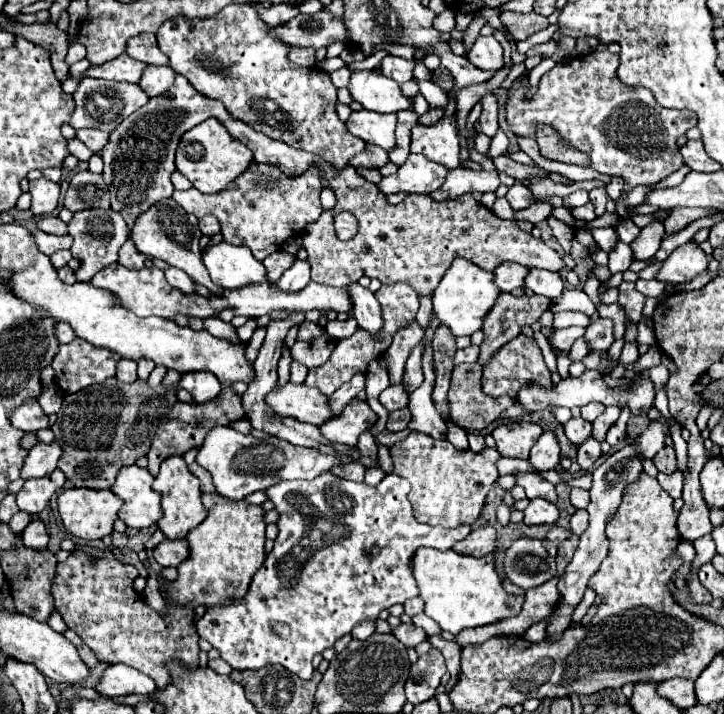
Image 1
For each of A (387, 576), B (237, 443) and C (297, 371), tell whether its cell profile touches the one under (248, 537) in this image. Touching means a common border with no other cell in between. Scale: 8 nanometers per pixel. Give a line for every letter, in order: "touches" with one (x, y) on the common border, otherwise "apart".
A: touches (246, 590)
B: touches (228, 498)
C: apart

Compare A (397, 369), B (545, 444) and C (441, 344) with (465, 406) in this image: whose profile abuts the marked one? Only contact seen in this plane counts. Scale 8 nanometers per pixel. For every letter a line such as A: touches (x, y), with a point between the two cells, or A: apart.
A: apart
B: apart
C: touches (448, 390)

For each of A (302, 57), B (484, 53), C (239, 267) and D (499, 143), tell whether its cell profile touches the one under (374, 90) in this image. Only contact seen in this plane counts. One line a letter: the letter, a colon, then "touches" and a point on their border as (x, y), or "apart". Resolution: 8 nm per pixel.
A: apart
B: apart
C: apart
D: apart

